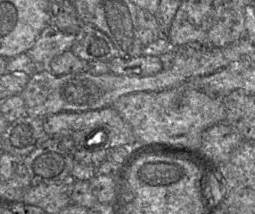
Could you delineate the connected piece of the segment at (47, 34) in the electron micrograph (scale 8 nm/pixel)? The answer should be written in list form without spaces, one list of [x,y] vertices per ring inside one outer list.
[[[48,25],[42,30],[27,54],[38,65],[38,69],[48,70],[48,65],[54,57],[71,49],[75,37],[74,34],[63,33]]]

